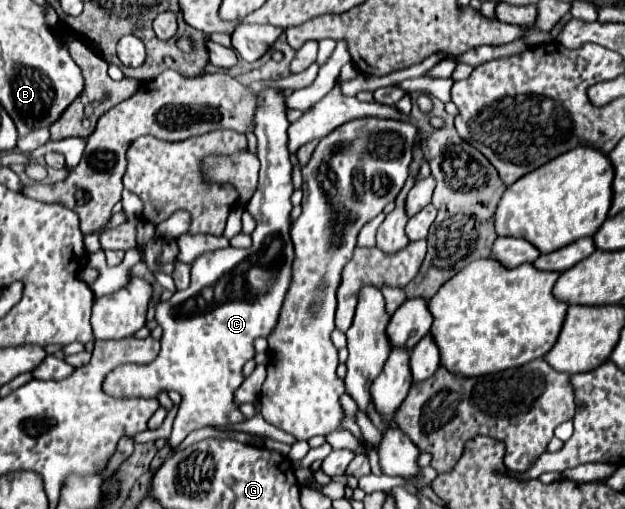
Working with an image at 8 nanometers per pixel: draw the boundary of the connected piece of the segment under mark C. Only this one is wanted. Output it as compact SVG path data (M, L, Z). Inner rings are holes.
M265 88L259 92L255 112L255 136L259 140L259 186L247 204L257 220L253 244L249 248L233 248L205 252L191 262L191 284L187 290L175 292L169 304L160 300L155 306L155 320L163 328L161 352L145 366L117 366L107 374L103 390L117 398L157 398L167 412L173 408L167 392L175 390L183 396L177 422L167 440L169 448L203 426L237 424L246 418L237 406L255 402L265 380L265 364L257 364L253 374L245 380L243 366L253 358L253 340L269 336L275 328L281 304L291 282L293 244L289 238L291 212L291 162L287 148L287 108L283 104L283 90ZM163 392L163 394L161 394ZM235 392L235 404L233 404Z

